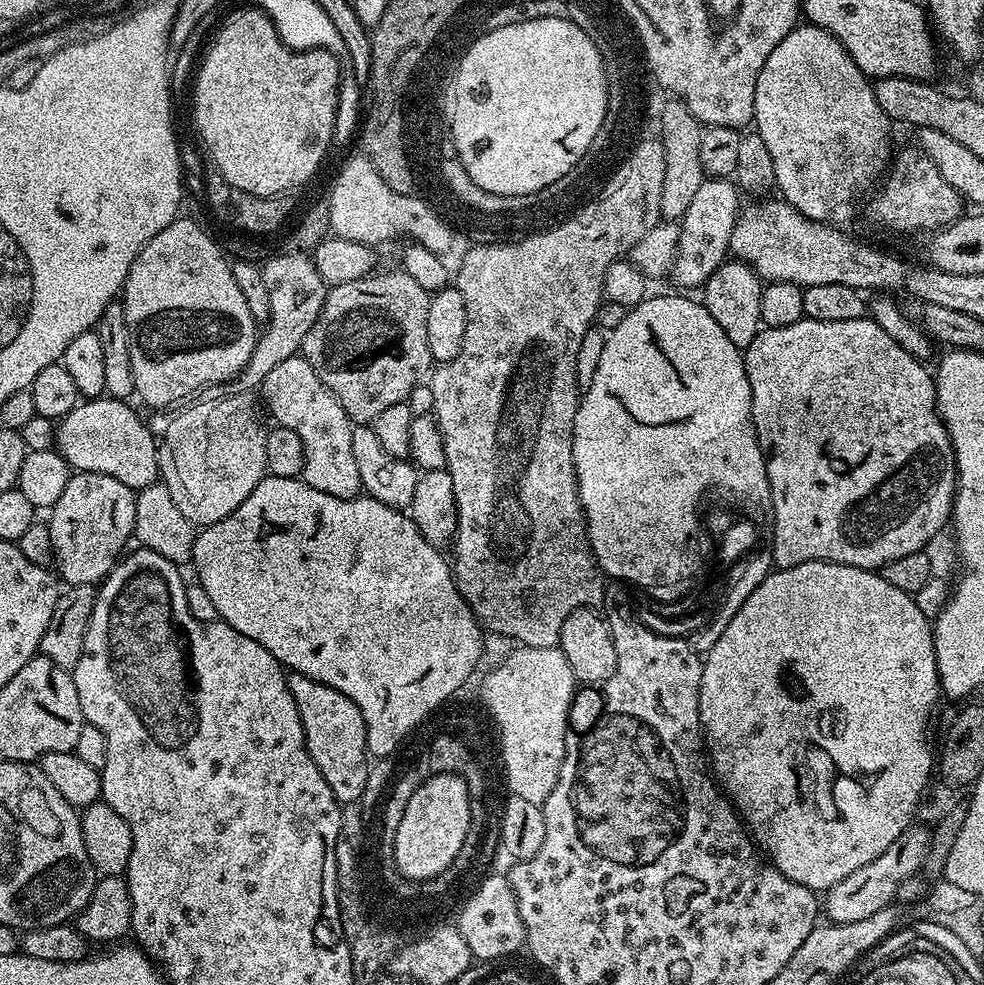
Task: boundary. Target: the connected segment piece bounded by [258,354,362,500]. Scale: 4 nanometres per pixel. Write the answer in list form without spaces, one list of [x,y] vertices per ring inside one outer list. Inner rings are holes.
[[[297,354],[286,358],[286,362],[278,362],[278,366],[274,366],[274,370],[270,370],[270,374],[264,376],[258,392],[259,395],[264,395],[265,405],[263,404],[263,407],[266,412],[266,407],[268,407],[269,414],[276,419],[275,423],[279,427],[294,430],[298,434],[298,438],[302,438],[302,450],[304,451],[302,479],[304,483],[314,486],[314,490],[322,490],[322,494],[330,494],[334,498],[349,500],[361,495],[358,466],[354,462],[353,448],[350,443],[354,421],[346,414],[346,410],[342,410],[338,398],[334,398],[334,394],[322,382],[322,378],[318,378],[318,374],[314,374],[314,366],[310,366],[310,362],[306,362],[304,355]]]

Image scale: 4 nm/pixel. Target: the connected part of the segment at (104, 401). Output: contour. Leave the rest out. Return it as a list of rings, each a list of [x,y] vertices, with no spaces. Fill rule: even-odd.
[[[88,398],[77,403],[65,416],[60,417],[55,425],[55,451],[68,463],[69,469],[76,472],[97,472],[110,478],[118,478],[122,486],[130,486],[139,490],[157,483],[160,472],[160,452],[156,449],[157,437],[154,435],[149,421],[143,420],[128,400],[115,398]]]

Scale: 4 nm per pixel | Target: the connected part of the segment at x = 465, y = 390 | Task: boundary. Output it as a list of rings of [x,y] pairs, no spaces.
[[[655,143],[644,144],[636,151],[632,160],[625,164],[616,176],[616,180],[608,186],[606,198],[600,208],[594,212],[590,222],[585,218],[572,218],[560,222],[547,232],[538,233],[534,240],[527,243],[502,245],[486,245],[485,248],[471,246],[468,253],[460,260],[460,273],[455,273],[454,286],[462,294],[466,302],[466,338],[462,338],[462,354],[450,362],[439,365],[431,373],[430,385],[434,394],[432,412],[436,417],[436,425],[444,439],[446,462],[450,478],[454,482],[454,502],[456,503],[456,534],[450,548],[450,556],[454,561],[456,589],[462,594],[465,602],[472,607],[472,613],[485,629],[497,632],[500,636],[509,636],[516,640],[517,645],[525,648],[555,648],[559,645],[562,634],[562,622],[570,618],[570,614],[579,608],[599,609],[604,602],[605,577],[602,575],[596,556],[588,541],[588,522],[584,519],[584,511],[580,509],[580,495],[576,485],[574,470],[574,454],[572,453],[572,427],[576,411],[580,405],[582,389],[576,384],[576,367],[578,366],[578,350],[582,346],[582,338],[586,330],[593,327],[596,312],[600,309],[604,296],[604,275],[614,261],[627,257],[636,243],[640,243],[646,234],[660,223],[660,207],[662,206],[662,181],[666,179],[666,154],[664,147]]]

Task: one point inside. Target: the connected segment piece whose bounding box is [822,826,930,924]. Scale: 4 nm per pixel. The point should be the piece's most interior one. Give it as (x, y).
(873, 887)

